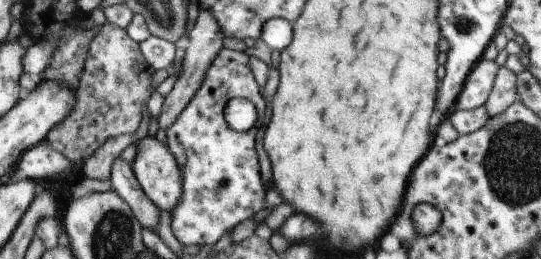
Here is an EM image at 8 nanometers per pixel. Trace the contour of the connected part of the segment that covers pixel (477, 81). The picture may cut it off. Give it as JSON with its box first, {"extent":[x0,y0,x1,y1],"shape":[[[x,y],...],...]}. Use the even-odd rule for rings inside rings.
{"extent":[454,59,498,110],"shape":[[[478,59],[469,71],[461,88],[461,95],[454,110],[472,110],[483,106],[491,91],[498,66],[493,60]]]}

